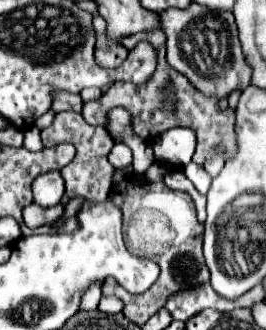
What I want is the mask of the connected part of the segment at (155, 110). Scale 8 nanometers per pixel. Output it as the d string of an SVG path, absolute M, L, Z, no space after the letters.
M153 30L153 32L141 32L135 36L125 38L121 44L131 50L137 46L137 42L149 42L155 52L157 52L157 68L153 72L153 76L141 84L129 84L129 82L119 82L113 84L99 100L93 102L85 102L83 104L83 118L93 124L93 126L107 126L107 114L111 108L125 108L131 114L131 122L133 122L133 132L149 142L155 136L159 136L161 132L169 130L169 128L191 128L197 134L197 148L193 154L192 161L203 166L205 162L213 157L218 147L223 148L223 157L225 161L230 160L237 151L237 141L235 134L235 114L231 110L219 110L219 102L213 98L203 96L199 90L195 90L191 86L191 82L179 74L177 70L173 70L167 60L165 60L165 34L163 30Z

